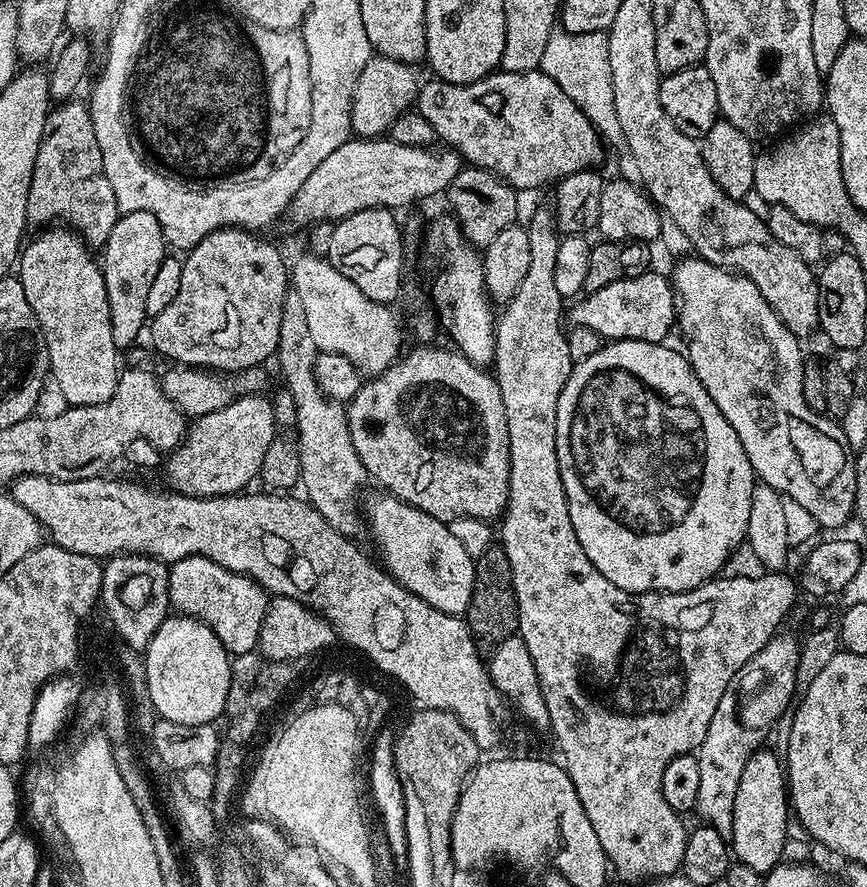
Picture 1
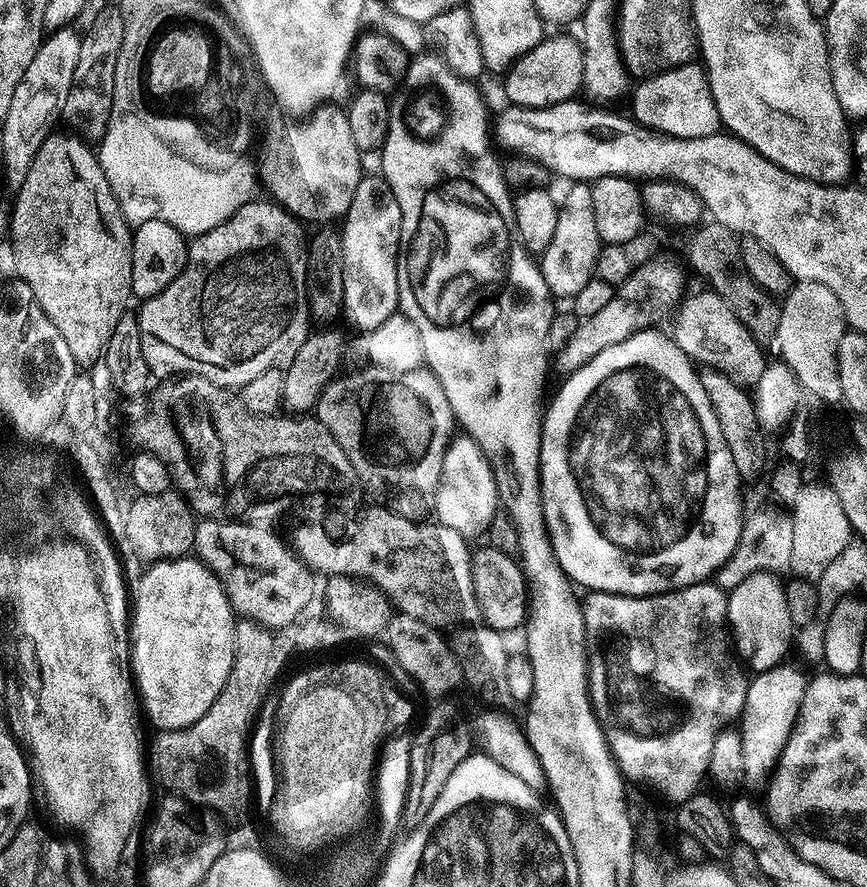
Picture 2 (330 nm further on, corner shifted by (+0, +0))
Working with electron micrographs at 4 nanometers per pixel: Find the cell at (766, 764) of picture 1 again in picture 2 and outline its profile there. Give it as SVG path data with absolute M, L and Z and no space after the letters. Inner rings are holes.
M789 662L776 664L765 672L757 672L749 679L746 702L738 717L742 738L742 766L749 781L758 780L763 775L765 777L775 765L798 718L809 679L809 673L804 673Z

